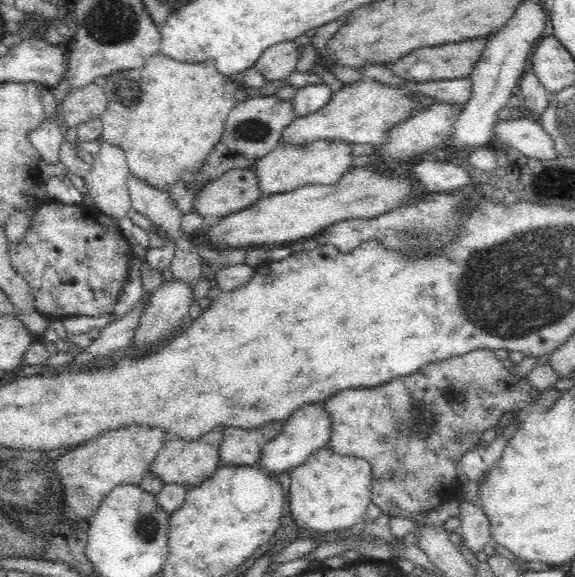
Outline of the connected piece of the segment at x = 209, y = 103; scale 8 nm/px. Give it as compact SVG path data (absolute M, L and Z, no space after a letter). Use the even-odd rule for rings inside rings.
M162 52L147 57L142 67L118 71L106 78L103 90L107 106L104 113L99 115L103 141L122 148L132 175L152 188L164 191L173 188L182 174L201 166L221 138L230 110L247 98L248 87L242 88L234 76L224 77L214 60L186 63L176 61Z

